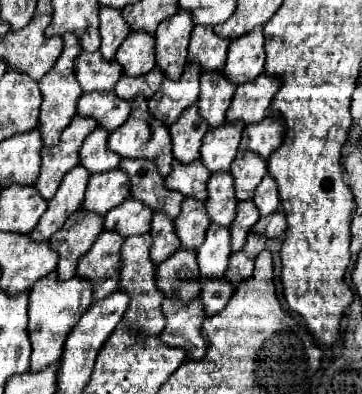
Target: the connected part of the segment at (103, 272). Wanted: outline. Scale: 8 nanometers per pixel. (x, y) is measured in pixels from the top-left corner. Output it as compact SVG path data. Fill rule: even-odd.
M105 230L99 234L91 250L79 260L77 264L77 276L91 280L93 284L93 300L101 300L117 290L117 280L113 276L119 276L121 260L119 252L125 238L117 232Z

